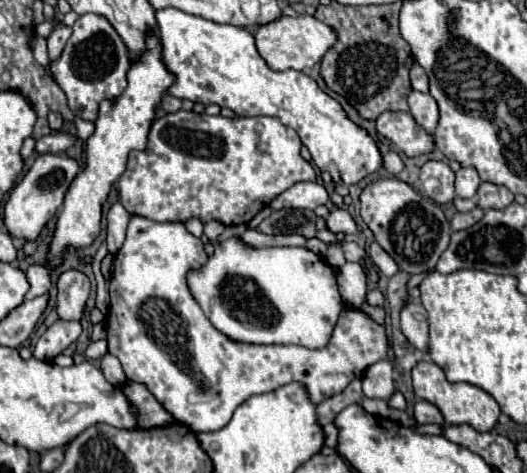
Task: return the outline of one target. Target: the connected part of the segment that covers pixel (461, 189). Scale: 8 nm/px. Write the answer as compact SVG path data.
M462 167L456 171L456 195L472 199L480 187L480 175L472 167Z

